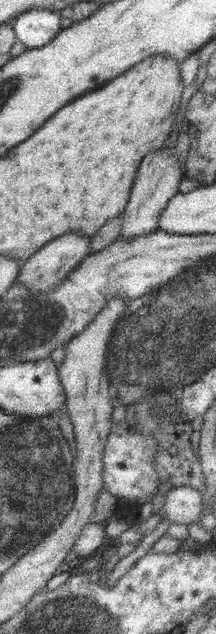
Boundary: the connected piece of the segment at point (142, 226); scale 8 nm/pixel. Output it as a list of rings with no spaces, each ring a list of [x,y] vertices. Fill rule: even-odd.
[[[164,145],[160,151],[154,151],[154,153],[148,153],[146,157],[142,157],[138,173],[136,173],[136,181],[132,183],[130,197],[121,213],[121,232],[118,237],[121,240],[129,240],[158,230],[158,216],[166,207],[168,200],[178,193],[178,183],[184,178],[178,157],[174,153],[174,147],[175,145],[169,147]]]

